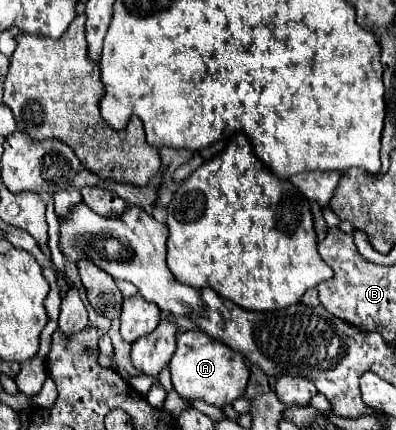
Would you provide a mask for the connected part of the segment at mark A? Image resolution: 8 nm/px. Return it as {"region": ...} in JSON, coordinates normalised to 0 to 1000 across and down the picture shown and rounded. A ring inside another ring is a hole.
{"region":[[[475,767],[449,781],[449,805],[429,837],[429,865],[434,865],[439,907],[465,930],[500,926],[540,944],[586,940],[596,926],[616,921],[631,879],[631,856],[621,847],[616,823],[576,809],[556,791],[540,791],[500,767]]]}

